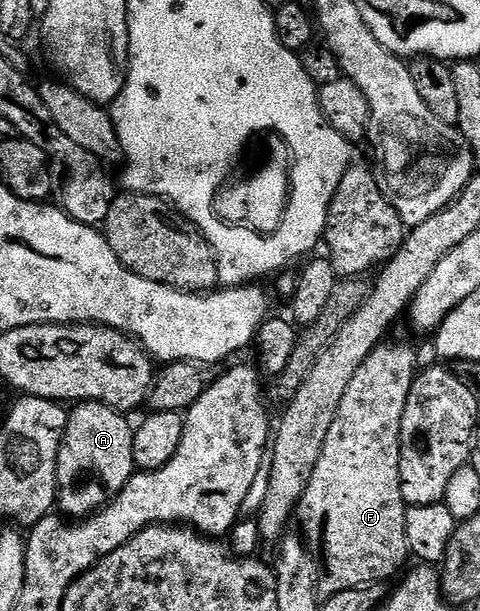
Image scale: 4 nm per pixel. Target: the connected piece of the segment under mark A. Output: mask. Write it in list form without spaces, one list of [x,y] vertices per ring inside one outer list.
[[[82,401],[72,406],[69,422],[61,440],[61,450],[57,452],[57,500],[56,508],[66,518],[84,519],[96,513],[102,505],[109,504],[123,491],[123,487],[133,478],[133,429],[124,421],[116,409],[100,405],[98,401]]]

